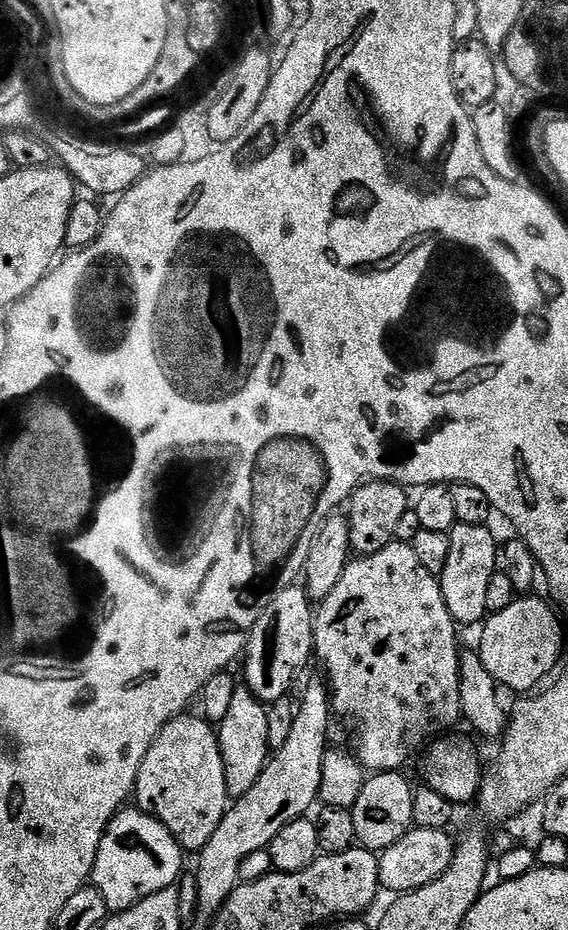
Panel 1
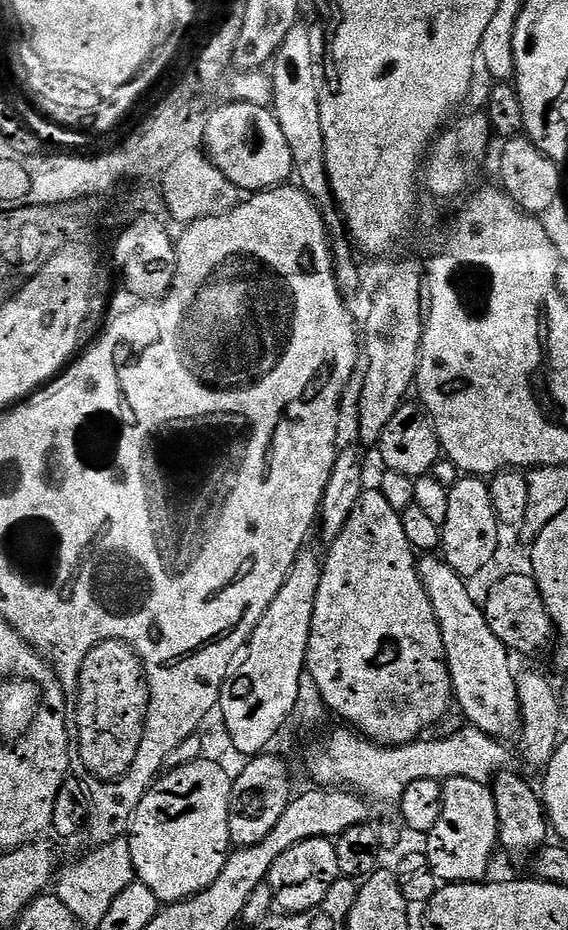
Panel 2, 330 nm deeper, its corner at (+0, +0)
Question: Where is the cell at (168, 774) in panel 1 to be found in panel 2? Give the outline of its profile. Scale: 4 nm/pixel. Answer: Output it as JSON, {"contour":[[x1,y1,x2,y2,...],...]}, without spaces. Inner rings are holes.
{"contour":[[201,758,186,766,165,771,138,802,132,815,132,822,126,833,133,859,135,879,144,884,165,905,189,900,204,892,218,878,230,855,232,835,230,834,230,794,233,777,220,764,209,758]]}

